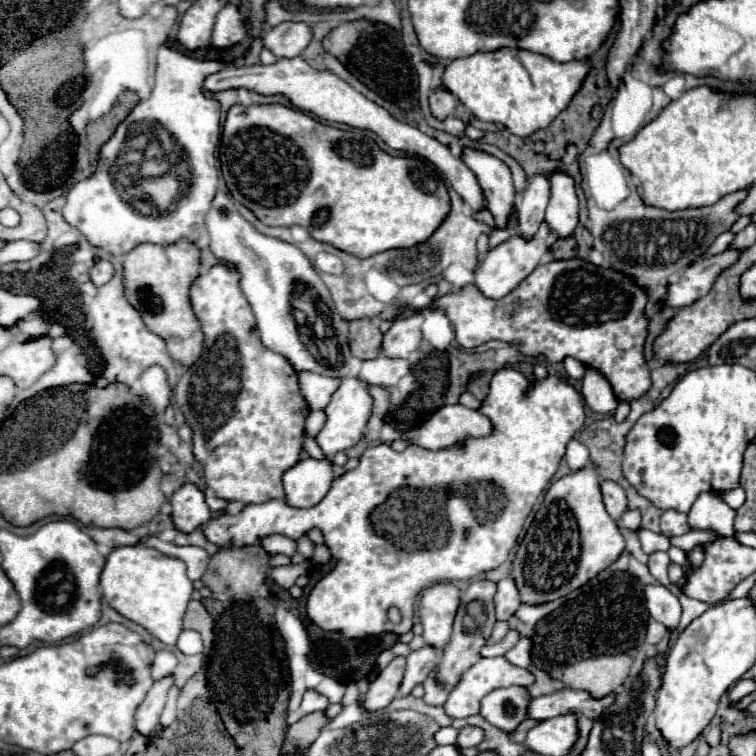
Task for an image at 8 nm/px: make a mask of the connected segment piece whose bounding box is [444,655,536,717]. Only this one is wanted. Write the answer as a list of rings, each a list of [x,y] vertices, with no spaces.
[[[504,655],[500,657],[484,657],[480,659],[476,665],[472,665],[460,679],[460,683],[450,691],[450,697],[444,705],[446,713],[450,717],[468,717],[468,715],[478,715],[478,709],[480,709],[480,701],[486,693],[494,691],[494,689],[500,689],[500,687],[510,687],[510,685],[520,685],[520,687],[530,687],[534,685],[536,677],[534,673],[526,671],[524,667],[518,667],[518,665],[512,665]]]

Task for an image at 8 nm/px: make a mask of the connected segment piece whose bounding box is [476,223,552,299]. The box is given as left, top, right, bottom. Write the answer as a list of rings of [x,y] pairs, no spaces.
[[[542,223],[538,233],[530,241],[516,235],[504,243],[500,243],[498,247],[490,249],[488,253],[484,253],[480,257],[480,265],[476,269],[476,287],[490,299],[502,299],[502,297],[506,297],[506,293],[512,293],[544,261],[544,257],[550,251],[550,247],[548,247],[550,237],[552,237],[550,227],[546,223]]]

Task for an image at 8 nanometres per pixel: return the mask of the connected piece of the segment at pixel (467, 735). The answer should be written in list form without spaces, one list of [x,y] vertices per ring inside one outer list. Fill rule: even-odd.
[[[468,725],[468,727],[464,727],[464,729],[460,731],[456,743],[458,743],[460,747],[476,747],[476,745],[482,743],[482,739],[484,739],[484,729]]]

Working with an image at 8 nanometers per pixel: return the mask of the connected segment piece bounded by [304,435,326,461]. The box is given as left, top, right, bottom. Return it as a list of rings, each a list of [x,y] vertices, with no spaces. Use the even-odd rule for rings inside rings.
[[[304,437],[304,451],[308,451],[310,457],[317,459],[318,461],[324,461],[326,459],[322,449],[318,446],[318,443],[312,439],[312,437]]]

